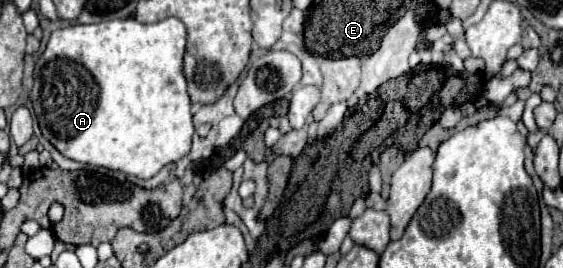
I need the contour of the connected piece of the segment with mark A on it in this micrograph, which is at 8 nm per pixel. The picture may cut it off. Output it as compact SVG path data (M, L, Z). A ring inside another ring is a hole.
M123 18L123 20L104 20L94 24L73 24L67 28L59 28L51 32L51 38L47 42L47 48L37 58L35 72L33 72L33 88L31 88L31 104L39 122L39 128L43 136L65 156L75 162L83 162L89 166L101 166L109 170L119 170L129 176L137 178L153 178L163 166L183 158L191 148L191 136L193 136L193 122L191 122L191 102L187 94L187 82L181 72L185 52L185 26L177 18L165 18L155 24L141 24L135 18Z

